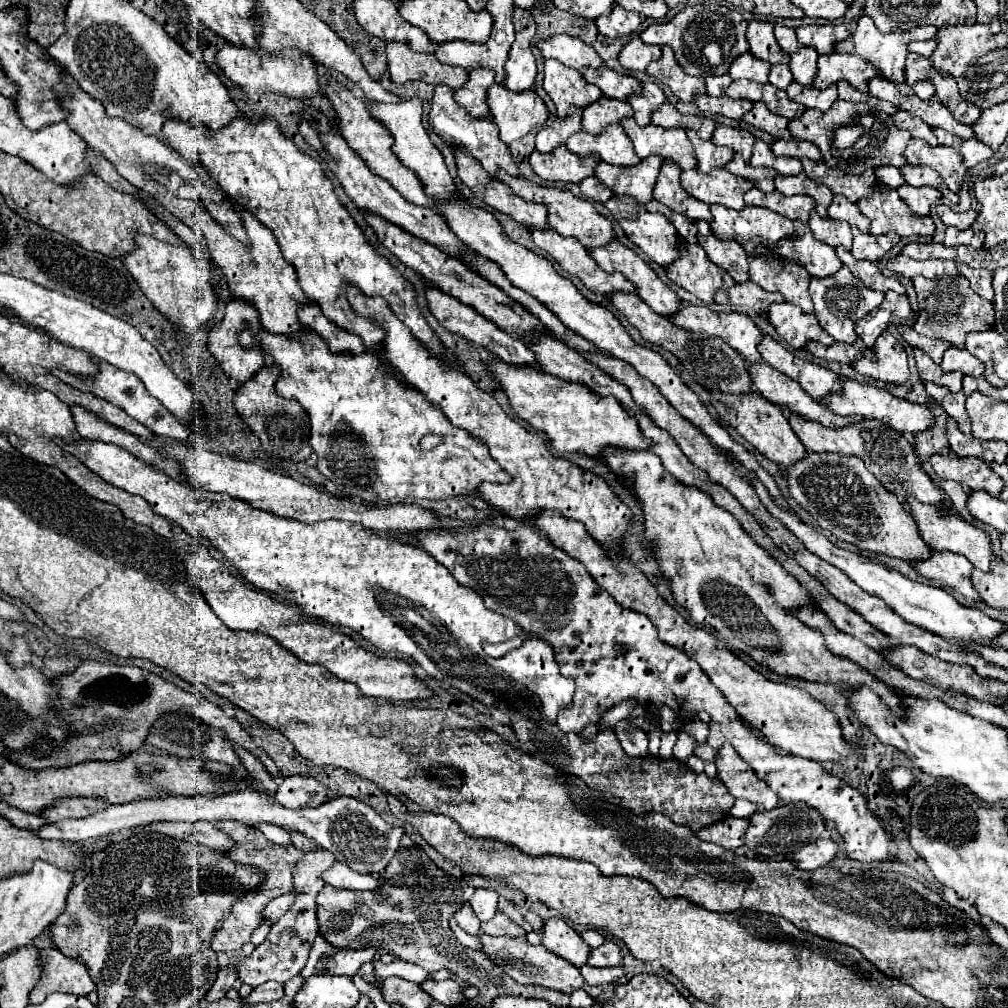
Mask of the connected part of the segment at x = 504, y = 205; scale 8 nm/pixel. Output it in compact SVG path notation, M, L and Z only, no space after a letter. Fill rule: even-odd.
M489 180L483 194L475 194L475 198L485 202L487 206L491 206L493 210L507 214L509 218L523 224L525 228L551 230L551 226L547 222L545 206L535 204L535 202L525 202L523 198L515 196L513 190L509 190L509 186L505 186L499 180Z

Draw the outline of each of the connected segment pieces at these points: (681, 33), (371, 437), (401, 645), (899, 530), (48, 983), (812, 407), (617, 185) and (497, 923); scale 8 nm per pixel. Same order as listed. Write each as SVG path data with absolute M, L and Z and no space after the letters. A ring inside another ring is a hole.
M697 4L697 6L687 6L673 20L665 24L653 24L645 28L639 38L645 44L657 44L657 46L669 44L675 52L679 66L689 76L707 78L707 76L727 74L731 62L737 56L749 52L745 30L747 30L747 20L737 10L729 10L727 6L721 4ZM707 36L711 40L705 42Z
M249 328L241 332L241 346L251 348L255 344L255 340L259 340L259 346L265 354L269 354L273 358L275 364L279 364L281 368L281 378L275 384L275 390L279 396L283 398L295 398L311 416L311 438L309 444L317 454L317 470L331 482L335 482L337 494L341 498L351 498L351 500L359 500L361 504L383 504L389 500L397 500L397 498L425 498L425 500L447 500L447 498L457 498L457 496L469 496L475 488L479 488L483 482L511 482L511 476L501 470L501 466L491 458L489 448L479 440L473 438L467 430L455 428L451 426L451 422L441 414L441 410L437 410L437 406L429 406L429 402L425 402L425 396L415 390L415 388L405 388L405 384L397 378L397 376L389 376L387 374L387 364L383 364L375 354L365 352L359 354L357 358L333 358L333 354L329 354L329 350L325 350L325 344L321 342L321 338L317 338L317 334L313 334L313 330L309 330L309 342L305 342L305 346L301 346L299 342L289 342L289 338L277 338L277 334L269 334L267 330L261 330L261 334L253 334ZM421 442L425 442L425 446L433 446L431 450L423 450Z
M57 438L55 442L65 452L79 458L105 482L123 488L129 494L143 496L149 502L151 510L159 516L177 522L185 532L193 536L207 538L219 552L227 556L227 560L239 570L245 580L249 580L263 592L273 592L293 602L305 616L317 616L331 624L337 622L339 626L349 626L379 650L395 650L413 658L417 666L421 666L431 678L469 694L485 706L507 706L509 712L515 712L519 716L551 722L555 722L557 710L569 706L573 698L573 682L569 682L569 678L561 678L557 662L553 658L553 648L539 638L525 638L523 646L505 654L505 658L489 658L481 648L481 640L503 642L505 638L513 638L517 634L517 626L513 626L513 620L501 618L501 614L493 614L489 608L485 608L477 592L459 586L449 570L445 570L445 566L441 566L425 550L403 544L397 538L371 534L355 522L325 520L303 524L253 510L249 504L237 498L229 498L229 494L213 494L197 490L197 486L189 486L189 482L173 480L163 470L157 470L155 466L135 458L117 444L105 444L85 438L79 438L71 444L65 444L65 440L61 438Z
M813 454L791 466L787 472L789 492L823 530L829 530L839 540L845 540L861 550L871 550L907 562L923 562L933 550L923 542L909 508L893 498L865 470L861 458L841 458L839 454Z
M57 948L39 950L39 960L41 960L41 976L29 994L29 1000L33 1004L43 1002L53 992L87 996L89 992L95 990L95 984L89 978L87 968L61 954Z
M757 362L757 366L749 366L749 374L753 374L753 386L757 386L757 392L763 398L767 398L777 406L789 408L789 412L805 420L819 422L821 426L827 426L827 428L843 428L863 420L857 416L843 418L833 414L821 402L815 402L813 398L809 398L809 394L805 394L797 382L773 370L767 362Z
M643 158L637 166L609 166L599 162L595 176L615 194L627 194L637 202L647 204L653 200L653 186L661 164L663 158Z
M497 912L489 922L481 924L481 930L489 936L525 936L525 930L513 924L505 914Z

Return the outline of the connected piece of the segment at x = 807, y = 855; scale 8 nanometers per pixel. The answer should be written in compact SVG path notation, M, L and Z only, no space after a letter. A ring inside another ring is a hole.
M817 840L797 852L793 852L791 856L787 856L789 860L793 860L797 864L799 870L815 870L819 866L827 866L837 852L837 844L833 840Z

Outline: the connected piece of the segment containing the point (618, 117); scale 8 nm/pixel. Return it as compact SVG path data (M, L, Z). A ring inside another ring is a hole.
M601 98L601 102L593 102L583 110L583 130L597 136L607 126L619 124L623 118L631 118L633 108L627 102L613 102L611 98Z

